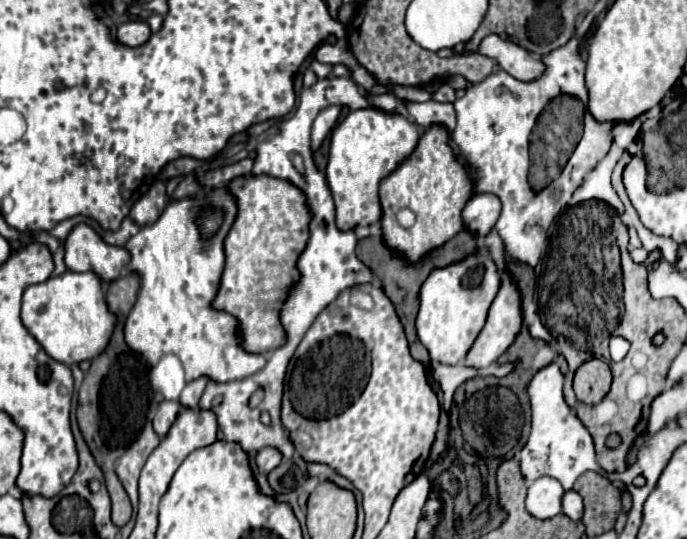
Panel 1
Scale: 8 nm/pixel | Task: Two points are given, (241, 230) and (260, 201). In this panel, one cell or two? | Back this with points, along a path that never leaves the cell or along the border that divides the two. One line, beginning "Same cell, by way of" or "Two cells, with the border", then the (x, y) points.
Same cell, by way of (258, 220), (256, 212)

